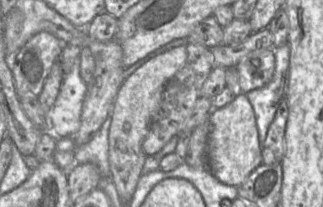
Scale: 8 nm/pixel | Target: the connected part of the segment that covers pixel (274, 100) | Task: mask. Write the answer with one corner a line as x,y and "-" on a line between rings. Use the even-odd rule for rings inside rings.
289,44
275,48
274,55
276,65
271,81
262,88
246,93
254,110
261,149
278,106
287,95
290,76
291,50

